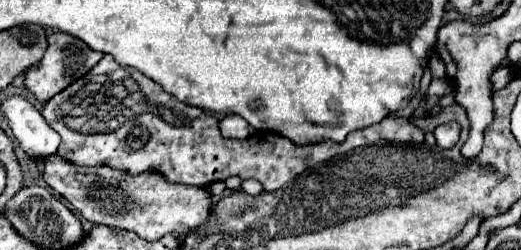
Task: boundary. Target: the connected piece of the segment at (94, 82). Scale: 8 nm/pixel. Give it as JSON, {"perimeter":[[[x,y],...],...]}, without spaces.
{"perimeter":[[[104,55],[88,75],[74,81],[60,95],[54,95],[44,105],[42,115],[62,137],[58,155],[74,165],[108,165],[132,175],[156,171],[172,183],[198,187],[226,181],[230,175],[236,175],[242,181],[260,181],[264,191],[276,191],[304,169],[354,147],[374,145],[378,141],[412,143],[416,147],[424,143],[424,131],[414,125],[410,117],[392,115],[378,125],[350,133],[344,143],[324,141],[298,147],[286,137],[268,131],[264,131],[264,137],[262,133],[256,133],[244,141],[224,139],[214,115],[178,101],[140,71],[118,65],[112,55]]]}

